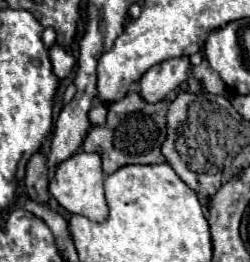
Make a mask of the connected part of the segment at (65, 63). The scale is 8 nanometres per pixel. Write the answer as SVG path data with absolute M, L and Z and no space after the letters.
M55 43L53 47L49 47L49 55L51 55L51 63L53 63L53 71L59 79L67 77L75 65L75 57L71 57L59 43Z

